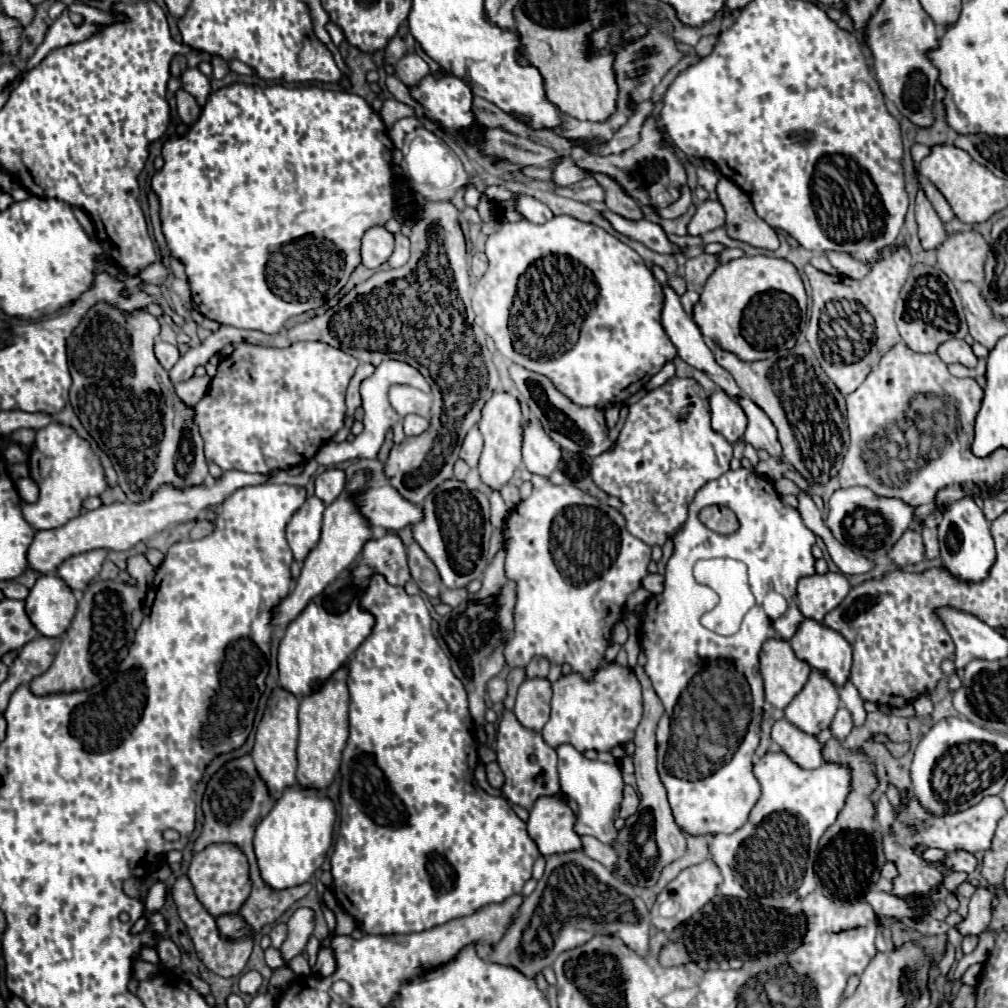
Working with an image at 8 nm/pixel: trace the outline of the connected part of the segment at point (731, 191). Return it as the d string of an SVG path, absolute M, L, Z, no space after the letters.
M720 177L716 193L726 211L726 229L730 237L746 241L754 247L764 247L770 251L778 249L780 243L776 231L756 215L750 197L736 183Z

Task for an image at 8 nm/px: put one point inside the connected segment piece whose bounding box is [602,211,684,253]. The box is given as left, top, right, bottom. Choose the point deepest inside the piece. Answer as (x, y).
(652, 235)

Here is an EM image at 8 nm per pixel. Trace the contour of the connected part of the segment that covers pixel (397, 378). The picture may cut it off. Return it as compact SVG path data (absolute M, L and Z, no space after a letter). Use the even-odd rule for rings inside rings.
M388 359L388 361L382 361L376 371L372 373L372 377L366 377L362 383L360 383L360 395L362 395L362 409L364 409L364 431L354 437L354 441L350 441L348 445L340 445L340 443L332 443L328 441L318 453L316 453L316 461L320 465L334 465L334 463L342 463L342 461L348 461L348 459L376 459L382 443L384 443L384 437L388 433L388 429L398 421L396 412L388 401L388 389L396 383L404 383L404 385L412 385L412 387L418 387L426 393L430 393L430 385L426 383L426 379L422 377L422 373L418 369L414 369L412 365L404 363L404 361L396 361L396 359Z

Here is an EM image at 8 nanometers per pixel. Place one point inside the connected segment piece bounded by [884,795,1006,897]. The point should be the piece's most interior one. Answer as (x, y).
(915, 829)

